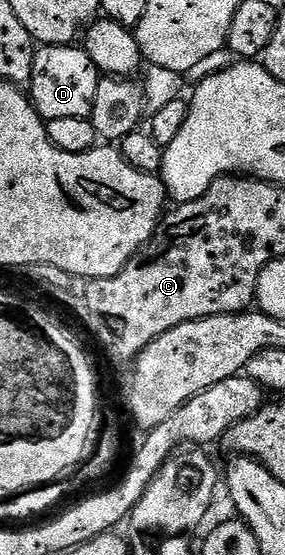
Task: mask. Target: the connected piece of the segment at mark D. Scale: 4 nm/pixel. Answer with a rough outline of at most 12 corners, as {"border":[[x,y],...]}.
{"border":[[79,45],[40,46],[31,106],[90,119],[101,72]]}

